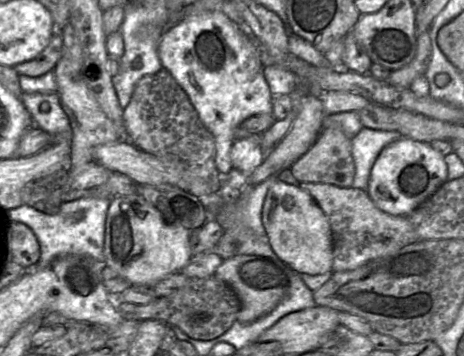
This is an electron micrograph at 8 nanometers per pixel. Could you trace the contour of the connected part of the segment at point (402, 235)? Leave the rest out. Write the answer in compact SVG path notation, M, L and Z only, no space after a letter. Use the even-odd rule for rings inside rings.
M300 182L298 185L302 189L306 190L318 203L318 205L321 207L321 209L324 211L326 214L331 231L333 234L333 263L332 263L332 272L341 272L341 271L348 271L348 270L353 270L362 264L374 260L374 259L379 259L379 258L384 258L388 257L390 255L395 254L398 252L401 248L410 245L412 243L415 243L419 241L415 231L413 230L410 221L408 220L407 216L395 216L391 215L389 213L386 213L382 210L380 210L372 201L372 199L369 197L367 192L365 190L359 189L359 188L354 188L354 187L339 187L333 184L327 184L327 183L314 183L314 182Z

